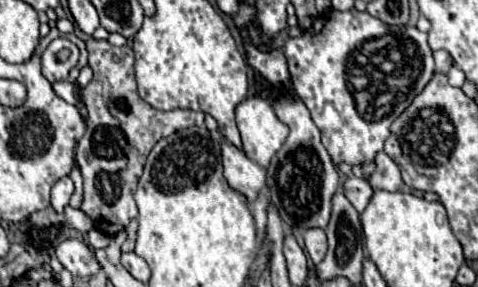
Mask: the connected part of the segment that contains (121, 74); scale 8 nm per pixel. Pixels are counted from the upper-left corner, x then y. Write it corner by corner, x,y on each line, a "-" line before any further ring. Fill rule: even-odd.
89,38
87,52
93,80
81,90
81,100
87,106
89,120
87,130
77,146
77,164
83,176
83,202
79,208
93,220
97,230
115,236
129,226
131,218
137,216
133,194
151,148
157,144
157,140
171,136
173,132
189,126
201,126
203,112
171,110
161,112
159,120
157,110
137,94
133,50
129,46
117,48
107,40
-
105,112
109,112
111,118
103,118

